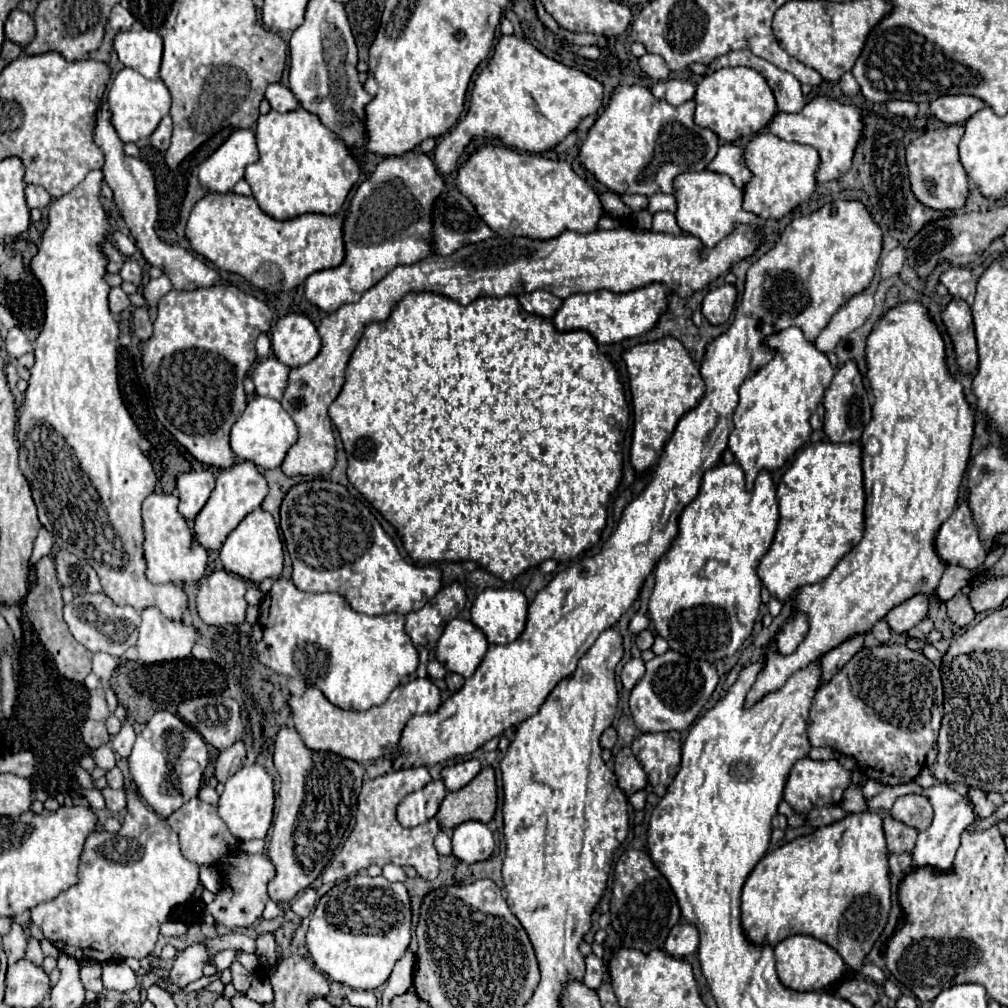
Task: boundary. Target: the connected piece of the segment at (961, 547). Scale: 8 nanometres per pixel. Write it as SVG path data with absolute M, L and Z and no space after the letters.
M968 502L960 504L952 516L940 526L936 536L936 550L946 564L964 564L966 568L978 568L992 544L982 544Z

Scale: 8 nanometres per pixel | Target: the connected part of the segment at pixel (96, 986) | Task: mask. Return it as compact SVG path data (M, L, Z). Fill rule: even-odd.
M86 964L80 968L80 980L84 984L86 990L92 990L92 992L102 992L102 980L100 980L100 964Z

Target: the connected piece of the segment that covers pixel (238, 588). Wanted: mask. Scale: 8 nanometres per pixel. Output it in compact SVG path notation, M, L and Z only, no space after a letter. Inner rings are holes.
M214 570L208 578L200 580L196 608L206 624L242 624L246 618L246 584L240 576L226 570Z

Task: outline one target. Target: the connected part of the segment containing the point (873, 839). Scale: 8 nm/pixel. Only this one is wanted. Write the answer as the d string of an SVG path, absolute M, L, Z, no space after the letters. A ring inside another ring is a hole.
M876 812L848 814L848 816L846 816L844 820L840 820L840 822L834 822L834 824L830 824L830 826L822 826L822 828L818 828L816 832L812 832L812 834L808 834L808 836L800 836L800 838L796 838L796 840L780 846L780 848L776 848L774 852L766 854L766 856L754 866L754 870L750 872L750 876L748 876L746 882L744 882L744 888L742 888L742 906L740 906L740 912L742 912L742 930L744 930L744 934L748 936L748 940L752 940L752 944L762 946L764 940L766 940L768 946L772 946L772 948L774 948L782 938L786 938L786 936L794 936L794 934L814 936L814 938L830 944L830 946L844 958L844 962L846 962L848 966L854 966L854 970L864 972L866 978L882 984L884 972L882 972L878 966L872 966L872 964L868 964L868 966L864 968L864 958L866 958L866 954L870 952L870 948L874 946L876 938L882 934L882 930L884 930L884 926L886 926L886 922L888 922L888 912L890 912L890 878L888 878L888 862L886 862L886 856L888 856L888 852L886 852L886 840L884 840L884 830L882 830L882 818L880 818L880 814L876 814Z

